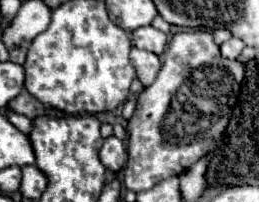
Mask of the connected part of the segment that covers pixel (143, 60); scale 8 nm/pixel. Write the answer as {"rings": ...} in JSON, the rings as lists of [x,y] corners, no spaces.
{"rings":[[[131,48],[131,64],[135,66],[137,78],[141,80],[143,86],[151,86],[151,82],[157,78],[161,70],[161,60],[157,54],[141,50],[141,48]]]}

